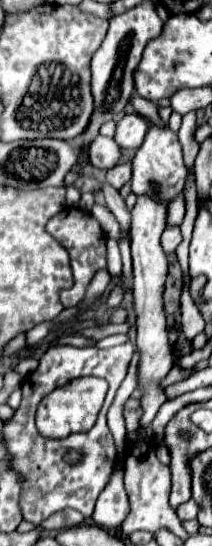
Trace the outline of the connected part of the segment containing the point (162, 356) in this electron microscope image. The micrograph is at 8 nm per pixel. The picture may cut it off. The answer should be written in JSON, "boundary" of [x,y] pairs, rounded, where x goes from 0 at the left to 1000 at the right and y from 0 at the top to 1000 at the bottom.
{"boundary":[[[656,359],[618,385],[618,469],[627,469],[627,538],[637,538],[637,571],[646,571],[646,637],[684,648],[665,656],[665,703],[684,714],[665,729],[675,766],[665,780],[693,780],[750,744],[769,740],[769,718],[750,714],[750,696],[788,689],[816,670],[816,641],[788,630],[788,579],[769,571],[769,520],[788,505],[788,473],[759,454],[759,429],[788,414],[788,370],[722,359]]]}

